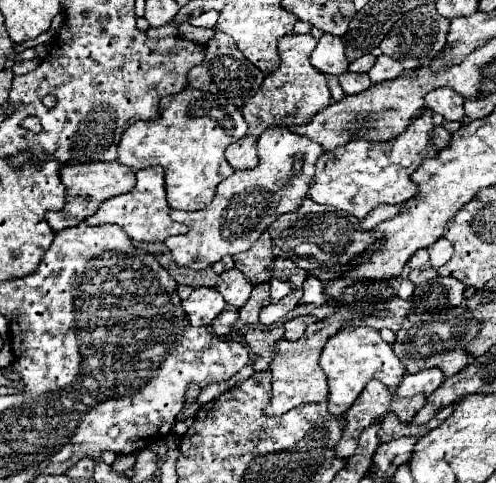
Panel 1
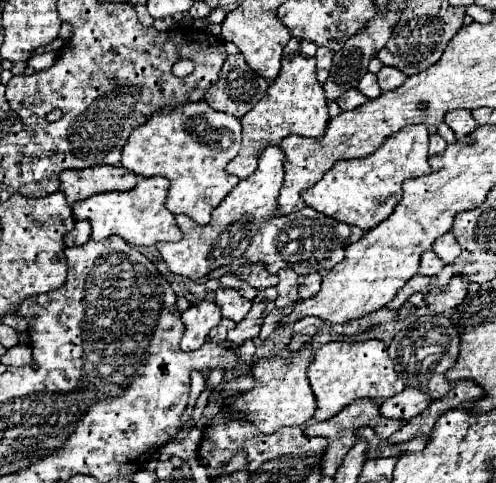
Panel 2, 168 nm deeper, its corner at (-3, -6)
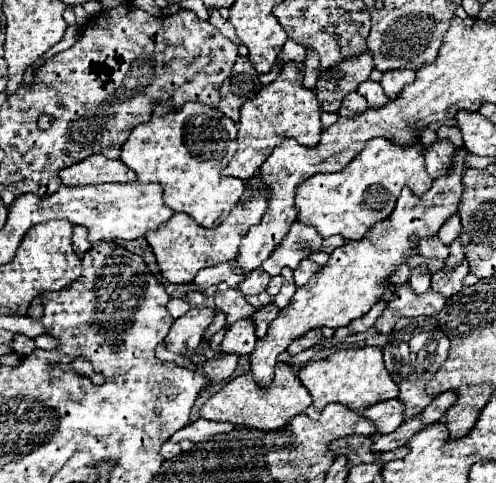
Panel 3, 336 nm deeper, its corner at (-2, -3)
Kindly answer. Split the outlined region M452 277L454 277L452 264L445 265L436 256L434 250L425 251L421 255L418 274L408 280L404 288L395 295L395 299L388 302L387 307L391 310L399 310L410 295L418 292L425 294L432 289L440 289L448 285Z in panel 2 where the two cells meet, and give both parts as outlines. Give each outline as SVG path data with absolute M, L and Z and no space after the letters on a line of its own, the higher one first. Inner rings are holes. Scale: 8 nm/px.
M428 250L421 255L418 274L436 276L442 271L443 267L445 267L445 263L440 261L440 258L434 253L434 250Z
M445 265L442 271L436 276L425 276L422 274L414 275L410 278L404 288L395 295L395 299L392 302L388 302L387 307L391 310L399 310L405 302L407 302L408 297L414 293L428 293L432 289L440 289L448 285L450 279L454 277L454 269L451 265Z

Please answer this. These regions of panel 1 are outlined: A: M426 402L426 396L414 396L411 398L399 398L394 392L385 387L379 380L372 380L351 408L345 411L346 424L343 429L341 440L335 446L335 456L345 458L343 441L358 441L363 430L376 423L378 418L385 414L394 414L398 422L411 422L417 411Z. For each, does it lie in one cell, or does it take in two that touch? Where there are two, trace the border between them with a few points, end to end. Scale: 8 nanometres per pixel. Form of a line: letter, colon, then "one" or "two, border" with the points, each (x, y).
A: one

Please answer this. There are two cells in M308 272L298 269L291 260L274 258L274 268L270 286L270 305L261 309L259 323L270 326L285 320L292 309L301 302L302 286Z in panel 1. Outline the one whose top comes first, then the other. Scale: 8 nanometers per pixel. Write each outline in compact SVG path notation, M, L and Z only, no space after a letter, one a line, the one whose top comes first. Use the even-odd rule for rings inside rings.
M274 258L273 274L268 281L272 302L283 299L295 290L300 290L308 274L304 269L298 269L291 260Z
M295 290L283 299L276 302L270 302L264 309L261 309L259 316L259 323L262 325L270 326L273 323L285 320L288 313L292 309L298 307L301 302L302 290Z

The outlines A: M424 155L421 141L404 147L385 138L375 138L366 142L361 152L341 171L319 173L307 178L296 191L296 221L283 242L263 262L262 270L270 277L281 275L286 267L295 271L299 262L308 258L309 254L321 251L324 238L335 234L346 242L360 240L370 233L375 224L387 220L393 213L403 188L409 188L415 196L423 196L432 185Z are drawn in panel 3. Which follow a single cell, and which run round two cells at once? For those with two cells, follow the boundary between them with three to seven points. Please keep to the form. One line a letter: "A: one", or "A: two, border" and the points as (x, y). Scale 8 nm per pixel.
A: two, border (295, 221), (311, 225), (324, 237)

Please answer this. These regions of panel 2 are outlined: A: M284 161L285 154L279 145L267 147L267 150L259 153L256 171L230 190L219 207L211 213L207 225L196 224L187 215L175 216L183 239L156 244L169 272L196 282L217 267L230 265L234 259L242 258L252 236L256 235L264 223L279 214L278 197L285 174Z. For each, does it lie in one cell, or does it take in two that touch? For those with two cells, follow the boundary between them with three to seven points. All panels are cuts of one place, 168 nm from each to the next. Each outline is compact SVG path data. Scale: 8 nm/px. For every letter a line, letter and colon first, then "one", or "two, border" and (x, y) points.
A: one

